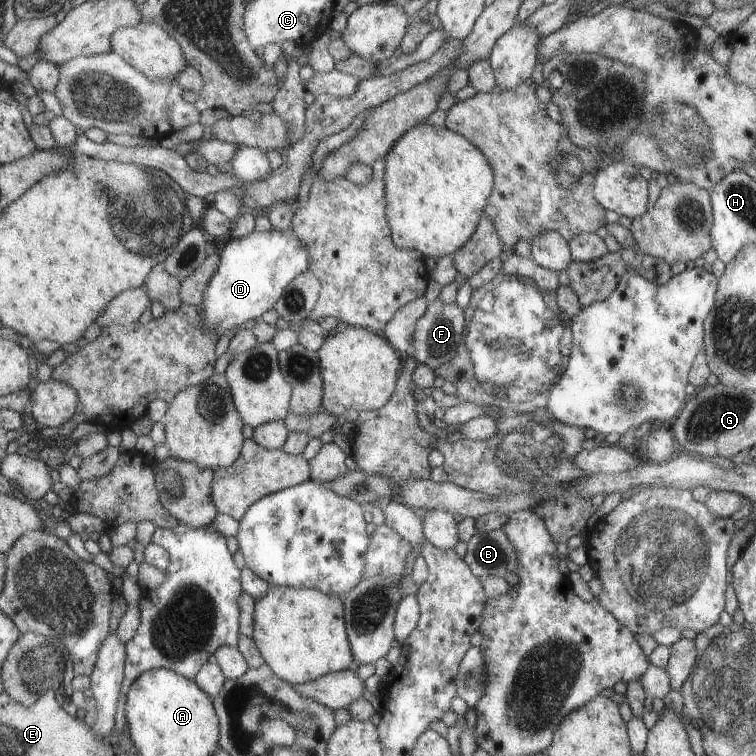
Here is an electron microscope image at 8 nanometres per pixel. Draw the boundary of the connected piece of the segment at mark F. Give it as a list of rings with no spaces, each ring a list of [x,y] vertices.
[[[440,298],[430,302],[426,313],[416,322],[413,333],[411,350],[413,358],[421,365],[430,367],[433,371],[438,369],[443,363],[452,361],[460,352],[464,342],[464,309],[456,302],[452,304],[444,303]]]

